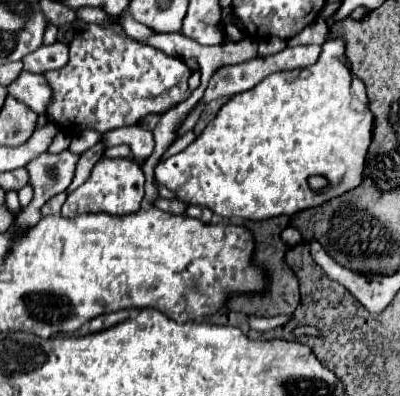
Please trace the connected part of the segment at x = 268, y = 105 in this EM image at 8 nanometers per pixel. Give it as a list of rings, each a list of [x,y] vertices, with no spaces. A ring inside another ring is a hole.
[[[329,38],[313,66],[269,74],[251,90],[231,96],[201,136],[197,136],[183,152],[157,164],[157,182],[169,188],[185,204],[205,206],[217,216],[243,220],[261,220],[281,214],[293,216],[297,210],[321,206],[323,202],[359,186],[363,180],[361,174],[367,146],[371,144],[373,118],[367,106],[365,86],[355,74],[351,74],[343,52],[343,40]],[[311,174],[325,176],[329,186],[313,192],[307,186],[307,176]]]

